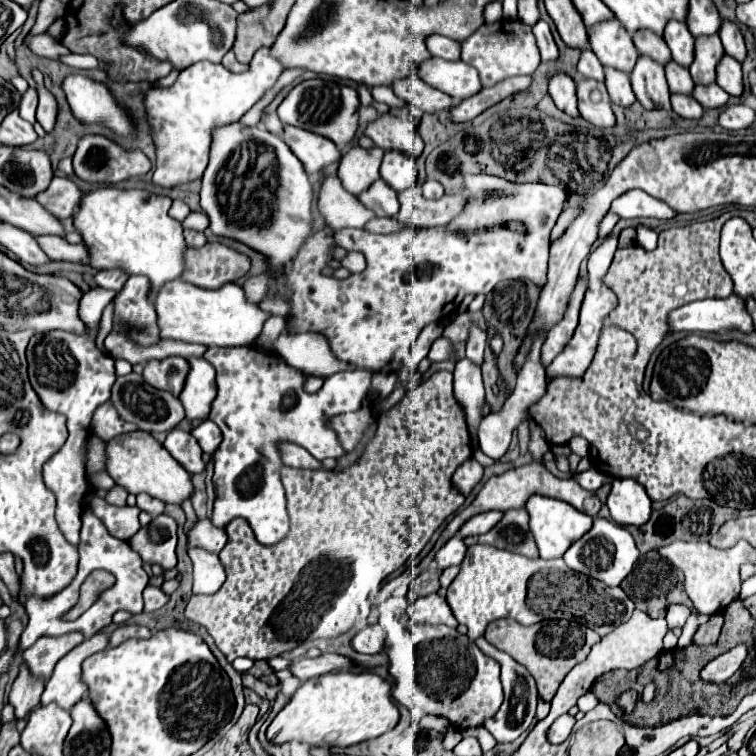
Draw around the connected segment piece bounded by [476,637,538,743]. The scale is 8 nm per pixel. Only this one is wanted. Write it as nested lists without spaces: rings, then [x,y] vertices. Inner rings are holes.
[[[484,637],[476,639],[476,645],[486,655],[490,655],[492,659],[496,659],[500,663],[500,667],[502,667],[502,687],[504,687],[504,703],[496,711],[496,715],[492,715],[492,717],[488,717],[484,721],[484,727],[494,735],[494,739],[498,743],[512,743],[524,731],[530,729],[530,725],[532,725],[532,721],[536,717],[536,707],[538,707],[538,687],[536,687],[536,681],[532,679],[532,675],[530,675],[530,671],[526,667],[522,667],[518,661],[514,661],[508,653],[502,653],[494,645],[490,645]]]

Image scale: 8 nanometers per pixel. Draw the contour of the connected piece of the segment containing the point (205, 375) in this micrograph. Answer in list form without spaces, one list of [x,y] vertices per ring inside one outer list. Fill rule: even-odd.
[[[188,357],[190,373],[180,393],[188,419],[206,419],[216,395],[214,367],[204,357]]]

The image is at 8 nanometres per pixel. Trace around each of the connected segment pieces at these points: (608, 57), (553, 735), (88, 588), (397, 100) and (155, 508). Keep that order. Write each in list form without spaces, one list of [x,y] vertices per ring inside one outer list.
[[[606,21],[588,29],[590,47],[604,67],[626,71],[628,75],[634,69],[640,53],[634,47],[632,35],[618,21]]]
[[[562,715],[562,717],[558,717],[558,719],[552,723],[552,727],[548,729],[548,741],[554,743],[554,745],[564,743],[564,741],[570,737],[570,733],[572,733],[574,723],[576,723],[576,719],[574,719],[572,715]]]
[[[94,571],[86,583],[82,585],[82,593],[80,593],[80,603],[76,607],[72,607],[62,619],[78,619],[94,601],[94,597],[98,597],[104,589],[108,589],[114,583],[114,577],[106,571]]]
[[[386,85],[386,87],[374,87],[372,89],[372,97],[376,101],[380,101],[380,103],[390,105],[390,107],[408,107],[408,103],[404,103],[402,97],[394,95],[394,91],[390,89],[390,85]]]
[[[138,495],[136,499],[138,499],[138,507],[142,507],[142,511],[150,513],[152,517],[164,513],[164,503],[162,501],[158,501],[158,499],[150,497],[150,495]]]

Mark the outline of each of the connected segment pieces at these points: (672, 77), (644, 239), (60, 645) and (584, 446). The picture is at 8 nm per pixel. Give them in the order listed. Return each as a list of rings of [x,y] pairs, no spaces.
[[[670,61],[666,67],[666,79],[670,83],[670,91],[672,93],[680,93],[680,95],[692,95],[692,89],[694,89],[694,83],[692,83],[692,75],[688,69],[684,67],[678,67],[678,63]]]
[[[640,225],[636,231],[638,231],[638,243],[640,243],[642,249],[654,251],[658,247],[658,233],[654,229],[648,229],[648,227]]]
[[[64,635],[64,637],[46,637],[46,639],[38,639],[38,643],[34,643],[34,647],[30,647],[22,659],[28,667],[28,671],[32,673],[32,677],[40,679],[40,681],[48,681],[58,659],[62,659],[66,653],[70,653],[76,645],[80,645],[84,641],[82,635]]]
[[[582,437],[570,439],[568,447],[572,449],[572,453],[576,453],[576,455],[580,455],[580,457],[586,457],[586,455],[588,455],[588,441],[582,439]]]

